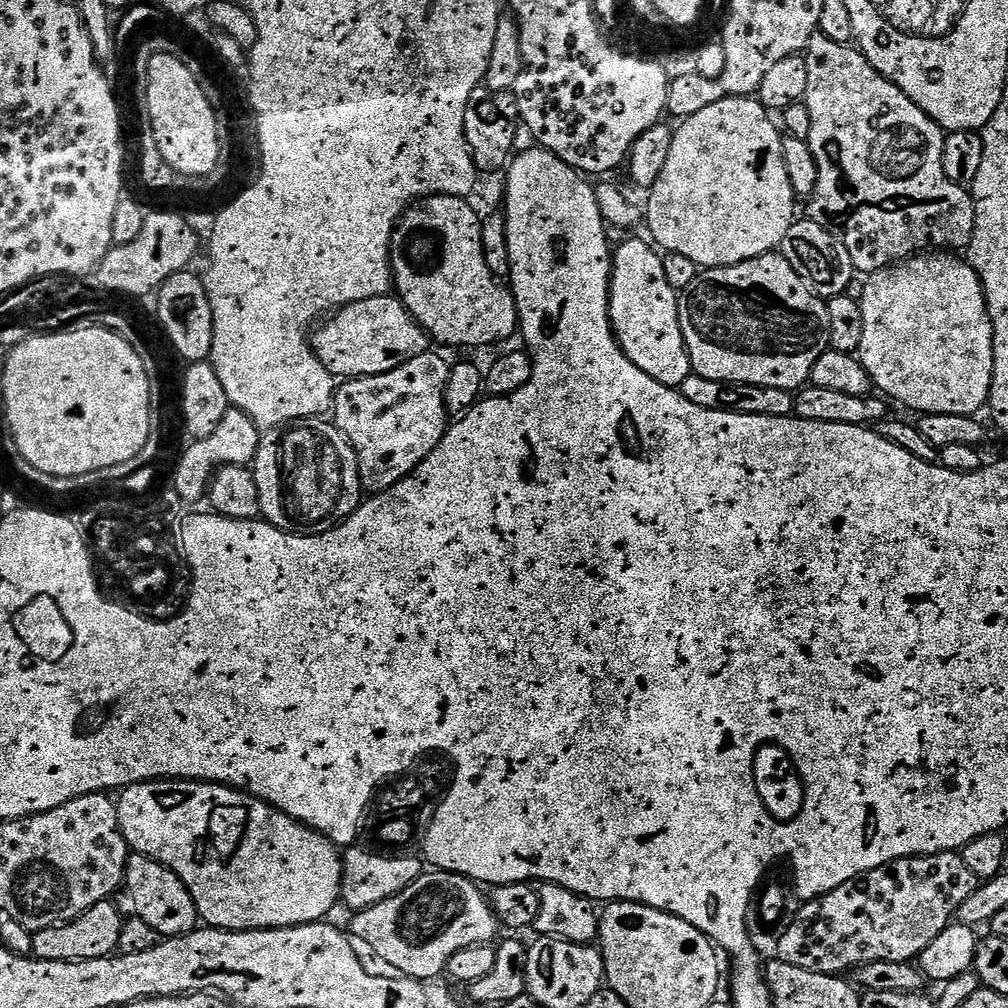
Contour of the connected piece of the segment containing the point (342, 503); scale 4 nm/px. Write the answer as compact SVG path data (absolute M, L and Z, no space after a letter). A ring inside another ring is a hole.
M309 418L272 430L260 441L260 454L254 461L254 471L260 495L260 511L263 519L275 528L294 532L298 536L317 536L329 532L341 524L362 503L360 471L356 451L335 423L324 418Z

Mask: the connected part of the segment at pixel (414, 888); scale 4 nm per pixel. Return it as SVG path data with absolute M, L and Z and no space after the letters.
M439 870L425 871L406 890L394 894L394 898L386 898L386 902L378 902L373 908L355 913L351 918L351 935L357 941L365 940L372 947L372 952L380 960L389 964L401 976L410 976L414 980L429 982L436 975L443 973L448 967L448 960L458 954L458 950L466 950L466 946L475 944L492 944L497 939L498 921L489 897L482 893L481 885L465 876L453 872Z

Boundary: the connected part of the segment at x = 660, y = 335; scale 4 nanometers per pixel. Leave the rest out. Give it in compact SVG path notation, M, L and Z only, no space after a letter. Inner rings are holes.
M628 240L625 244L615 245L612 254L612 285L608 295L612 332L622 351L630 358L630 362L634 362L634 366L638 366L638 370L650 374L650 378L662 386L679 389L680 384L693 375L690 354L686 350L682 326L678 322L680 297L677 289L666 282L664 256L645 240Z

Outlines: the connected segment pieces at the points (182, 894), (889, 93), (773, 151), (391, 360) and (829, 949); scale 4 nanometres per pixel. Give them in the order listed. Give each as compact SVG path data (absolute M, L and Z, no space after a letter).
M129 855L128 865L124 871L124 884L126 885L126 892L128 888L128 896L132 899L133 906L136 907L133 908L135 915L141 916L146 922L150 922L150 926L154 926L154 930L158 930L161 937L184 936L188 932L195 932L201 923L201 918L196 912L196 903L190 894L190 890L165 864L159 864L149 856Z
M817 34L808 43L803 58L810 74L810 86L803 99L803 103L807 104L810 110L808 145L814 154L814 162L818 166L818 186L814 188L811 200L807 201L807 219L818 222L818 226L830 230L844 243L846 250L850 250L850 262L853 269L860 274L871 274L883 268L890 268L893 264L915 257L925 250L967 249L976 229L976 205L972 203L971 191L965 185L955 184L950 182L950 178L946 178L946 170L942 166L942 150L946 135L944 129L938 127L899 86L891 84L886 77L878 74L878 70L874 70L874 66L870 66L870 62L862 55L859 47L839 44L830 38Z
M728 96L722 102L714 102L714 106L706 106L706 110L698 110L698 114L687 117L681 123L684 125L680 129L677 127L673 131L672 141L670 142L670 154L666 157L666 166L662 169L662 174L658 174L658 182L654 182L654 186L647 193L648 208L646 204L646 224L648 220L648 228L652 231L653 236L651 236L651 239L665 253L683 254L686 258L690 258L690 262L694 262L701 269L707 270L741 264L747 260L764 256L783 245L790 226L797 219L796 207L798 207L798 201L794 190L790 186L790 174L786 174L784 136L778 127L777 121L775 124L771 118L773 119L769 109L765 108L759 99L747 96Z
M392 294L347 304L315 329L310 343L312 351L326 366L326 370L330 370L337 378L386 374L410 362L410 358L418 358L430 350L428 331L411 316L404 303Z
M959 851L935 852L929 856L903 856L889 864L856 876L850 882L842 882L825 896L801 903L800 913L790 922L785 932L775 937L775 955L798 970L810 970L814 974L840 976L851 973L870 962L915 961L953 923L956 911L978 885L975 874L966 866Z

